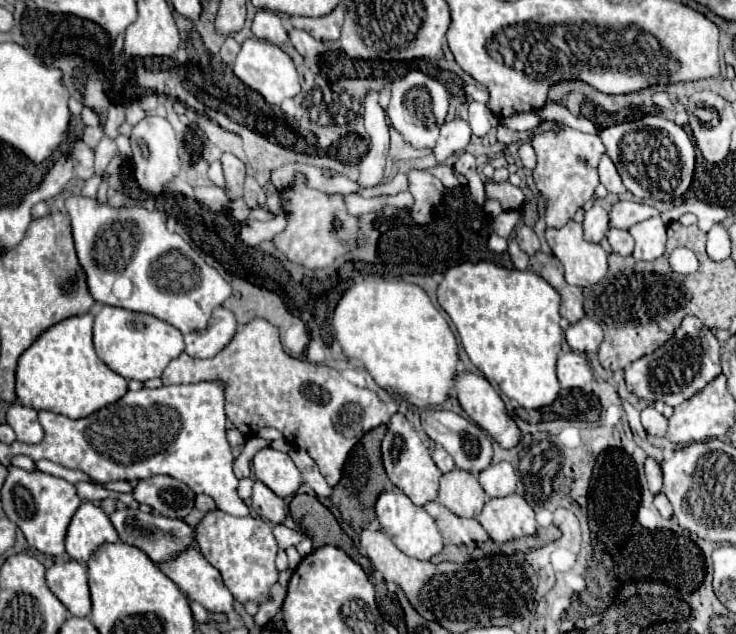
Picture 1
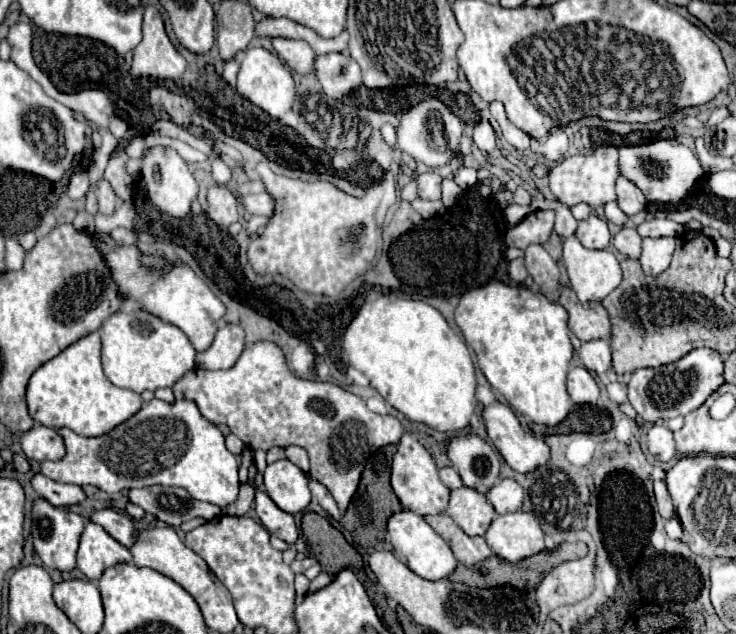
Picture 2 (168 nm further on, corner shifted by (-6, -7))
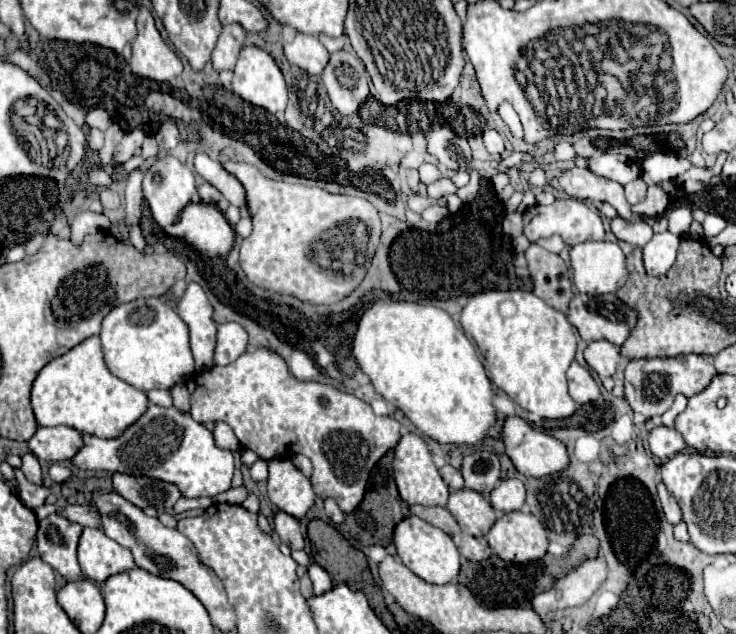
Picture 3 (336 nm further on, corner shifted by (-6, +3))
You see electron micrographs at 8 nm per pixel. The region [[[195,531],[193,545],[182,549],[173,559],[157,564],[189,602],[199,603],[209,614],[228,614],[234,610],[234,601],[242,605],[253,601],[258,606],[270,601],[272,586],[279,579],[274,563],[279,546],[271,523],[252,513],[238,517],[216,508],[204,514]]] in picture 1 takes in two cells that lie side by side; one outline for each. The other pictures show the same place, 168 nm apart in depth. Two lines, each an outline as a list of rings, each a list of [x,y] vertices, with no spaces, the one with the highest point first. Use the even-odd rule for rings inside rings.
[[[216,508],[204,514],[198,521],[195,531],[194,543],[208,563],[218,569],[222,582],[232,593],[235,601],[242,605],[253,601],[258,606],[270,601],[272,586],[279,579],[279,572],[274,563],[279,546],[271,523],[252,513],[238,517]]]
[[[193,543],[186,549],[182,549],[173,559],[158,563],[157,566],[178,585],[179,589],[186,594],[189,602],[199,603],[209,614],[228,614],[234,610],[234,596],[222,582],[218,569],[210,565],[200,553],[197,544]]]

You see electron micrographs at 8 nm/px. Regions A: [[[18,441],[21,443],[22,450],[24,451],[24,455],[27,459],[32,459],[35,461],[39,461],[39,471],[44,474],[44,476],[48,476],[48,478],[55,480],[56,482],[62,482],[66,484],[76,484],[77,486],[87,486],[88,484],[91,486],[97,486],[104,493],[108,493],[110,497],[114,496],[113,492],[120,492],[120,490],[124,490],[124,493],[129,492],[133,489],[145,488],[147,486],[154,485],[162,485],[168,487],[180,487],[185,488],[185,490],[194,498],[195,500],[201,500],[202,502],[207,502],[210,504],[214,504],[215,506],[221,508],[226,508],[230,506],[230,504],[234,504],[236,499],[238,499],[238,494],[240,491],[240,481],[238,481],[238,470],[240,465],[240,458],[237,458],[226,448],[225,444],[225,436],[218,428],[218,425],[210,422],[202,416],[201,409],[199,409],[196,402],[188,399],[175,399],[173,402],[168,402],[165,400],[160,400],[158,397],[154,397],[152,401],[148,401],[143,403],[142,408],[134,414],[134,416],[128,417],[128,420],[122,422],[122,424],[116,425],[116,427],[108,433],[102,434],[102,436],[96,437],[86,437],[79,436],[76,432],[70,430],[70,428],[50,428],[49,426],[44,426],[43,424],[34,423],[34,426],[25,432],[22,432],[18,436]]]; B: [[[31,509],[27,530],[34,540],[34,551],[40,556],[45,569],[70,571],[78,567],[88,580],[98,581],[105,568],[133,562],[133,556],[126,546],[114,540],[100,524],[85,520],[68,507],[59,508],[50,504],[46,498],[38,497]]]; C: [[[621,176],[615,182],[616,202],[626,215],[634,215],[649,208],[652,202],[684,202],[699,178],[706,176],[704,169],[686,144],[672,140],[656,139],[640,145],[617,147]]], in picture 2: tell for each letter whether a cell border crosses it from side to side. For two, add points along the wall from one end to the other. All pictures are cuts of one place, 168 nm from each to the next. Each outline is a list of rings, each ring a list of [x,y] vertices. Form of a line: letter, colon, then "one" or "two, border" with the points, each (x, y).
A: two, border (57, 429), (58, 435), (63, 440), (64, 454), (59, 459), (43, 459), (39, 461)
B: two, border (86, 520), (78, 541), (75, 556), (76, 566)
C: two, border (621, 175), (625, 176), (641, 192), (649, 204)

